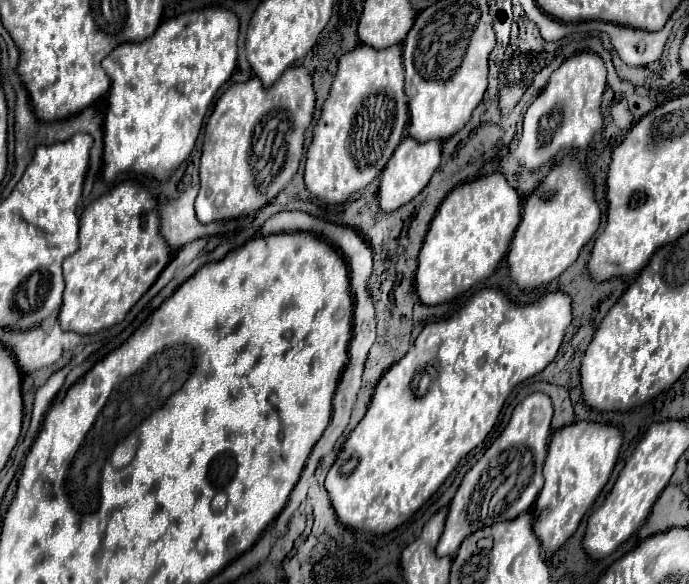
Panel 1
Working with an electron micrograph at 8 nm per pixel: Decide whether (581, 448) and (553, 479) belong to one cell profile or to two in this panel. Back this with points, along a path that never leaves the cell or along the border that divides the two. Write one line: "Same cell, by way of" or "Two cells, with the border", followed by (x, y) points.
Same cell, by way of (577, 455), (564, 455), (552, 470)

